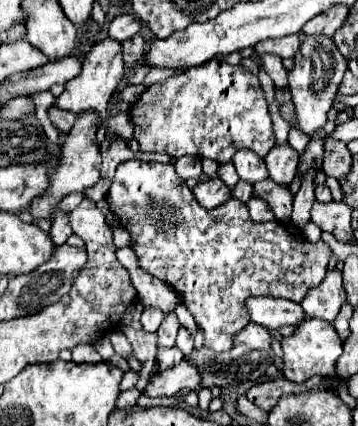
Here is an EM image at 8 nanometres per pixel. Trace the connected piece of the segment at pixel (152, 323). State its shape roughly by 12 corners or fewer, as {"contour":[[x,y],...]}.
{"contour":[[145,309],[141,325],[145,331],[155,333],[163,315],[159,309]]}

